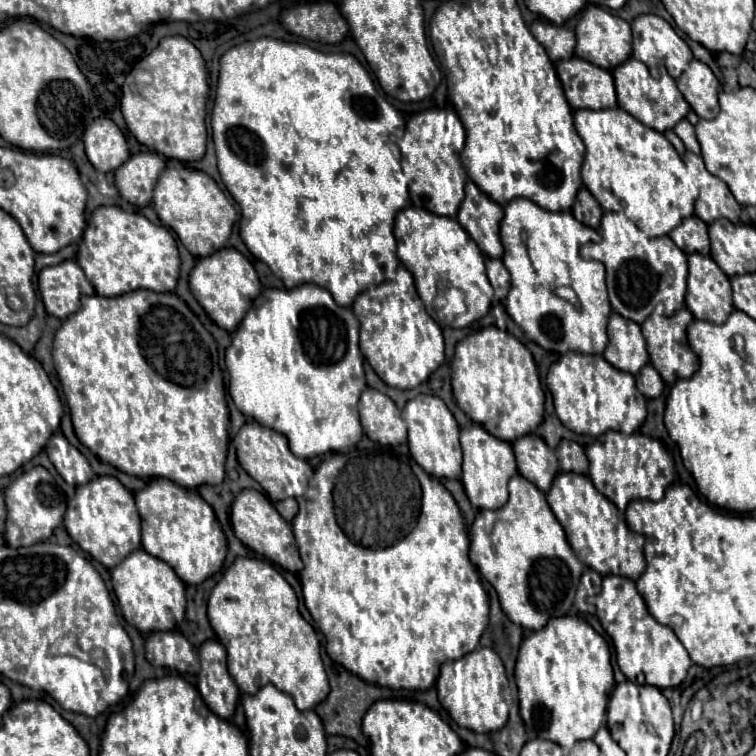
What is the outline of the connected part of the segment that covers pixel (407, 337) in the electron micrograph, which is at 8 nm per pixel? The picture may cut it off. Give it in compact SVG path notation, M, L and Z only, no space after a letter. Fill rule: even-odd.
M400 266L394 280L368 288L354 300L352 312L360 322L360 350L374 372L394 388L416 388L444 362L444 338L440 326L426 314L416 292L414 276Z

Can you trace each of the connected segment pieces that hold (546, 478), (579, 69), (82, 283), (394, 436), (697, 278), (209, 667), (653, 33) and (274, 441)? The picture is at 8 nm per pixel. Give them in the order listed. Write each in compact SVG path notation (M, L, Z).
M536 434L514 440L512 448L516 454L518 472L546 492L560 470L555 452Z
M578 56L556 62L556 72L572 108L614 108L616 90L612 74Z
M64 260L44 268L38 276L38 286L46 312L56 318L66 318L76 312L82 294L94 294L94 286L86 280L76 260Z
M366 388L358 402L362 428L370 440L380 444L406 442L406 426L400 418L398 406L382 392Z
M688 254L686 308L694 318L714 324L724 324L734 310L730 280L710 256Z
M206 640L198 656L201 665L196 684L198 692L216 716L230 718L236 710L240 690L226 668L226 648L218 640Z
M642 14L632 22L634 50L632 56L648 68L664 64L672 78L678 78L692 60L692 50L676 30L656 14Z
M246 422L240 432L236 434L236 438L232 440L236 454L238 454L238 462L240 466L264 488L264 492L268 494L268 498L272 502L284 500L284 498L300 498L306 490L306 484L312 476L312 468L304 458L298 458L292 454L288 440L284 434L266 428L258 422Z

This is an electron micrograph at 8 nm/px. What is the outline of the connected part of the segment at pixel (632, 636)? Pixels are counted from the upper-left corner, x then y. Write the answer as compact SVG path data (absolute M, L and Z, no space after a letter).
M604 576L602 594L596 600L596 608L602 628L612 638L618 666L628 680L638 682L638 678L644 678L644 684L670 688L678 686L686 678L686 672L692 664L686 648L668 626L662 626L654 620L644 598L636 590L634 580L624 576Z

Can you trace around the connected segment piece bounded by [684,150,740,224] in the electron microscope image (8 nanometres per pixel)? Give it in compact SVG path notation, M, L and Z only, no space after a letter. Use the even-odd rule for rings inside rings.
M686 150L684 162L686 162L688 170L696 174L698 184L700 184L700 196L696 200L694 214L700 220L704 220L706 224L714 222L716 218L728 218L732 224L738 224L740 222L740 204L734 200L728 184L704 168L702 156Z

